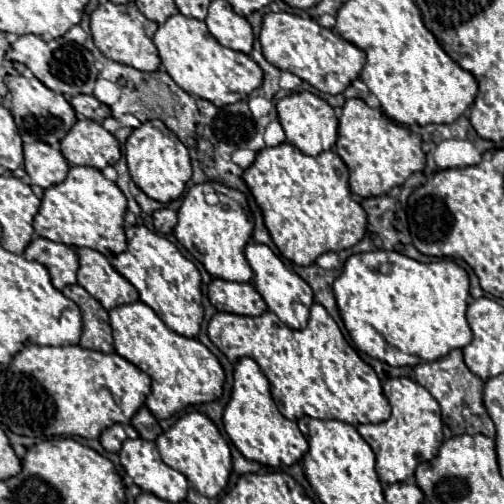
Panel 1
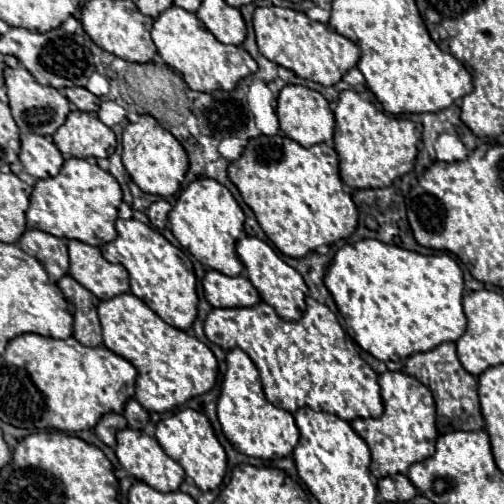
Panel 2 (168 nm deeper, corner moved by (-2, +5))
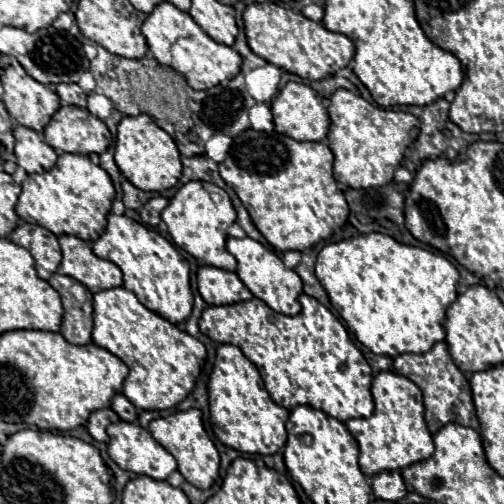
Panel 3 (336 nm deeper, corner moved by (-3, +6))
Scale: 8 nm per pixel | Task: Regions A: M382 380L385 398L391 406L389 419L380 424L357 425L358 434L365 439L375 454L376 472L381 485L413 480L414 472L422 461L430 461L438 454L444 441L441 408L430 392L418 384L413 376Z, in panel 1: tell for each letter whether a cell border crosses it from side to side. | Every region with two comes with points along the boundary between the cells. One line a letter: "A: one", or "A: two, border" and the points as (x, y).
A: one

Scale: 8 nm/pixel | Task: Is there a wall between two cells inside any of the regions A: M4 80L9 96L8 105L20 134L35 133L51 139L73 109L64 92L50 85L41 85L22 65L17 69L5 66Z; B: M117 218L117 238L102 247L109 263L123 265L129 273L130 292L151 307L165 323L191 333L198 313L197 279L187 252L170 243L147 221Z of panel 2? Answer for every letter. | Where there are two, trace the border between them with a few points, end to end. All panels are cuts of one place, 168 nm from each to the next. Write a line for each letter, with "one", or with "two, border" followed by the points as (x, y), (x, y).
A: one
B: one

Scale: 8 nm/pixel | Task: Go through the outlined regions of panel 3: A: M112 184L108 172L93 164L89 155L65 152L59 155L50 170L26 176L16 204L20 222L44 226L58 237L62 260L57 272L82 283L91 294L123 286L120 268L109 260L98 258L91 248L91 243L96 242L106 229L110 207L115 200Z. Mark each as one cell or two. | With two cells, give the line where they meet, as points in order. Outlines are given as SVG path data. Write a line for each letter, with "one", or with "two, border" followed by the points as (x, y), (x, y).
A: two, border (58, 237), (66, 233), (80, 237), (90, 243)

